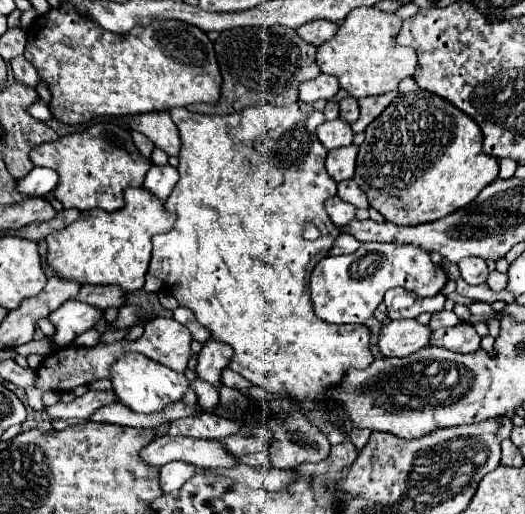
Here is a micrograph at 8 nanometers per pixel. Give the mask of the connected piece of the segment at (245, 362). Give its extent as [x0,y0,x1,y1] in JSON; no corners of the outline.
[149,103,373,411]

